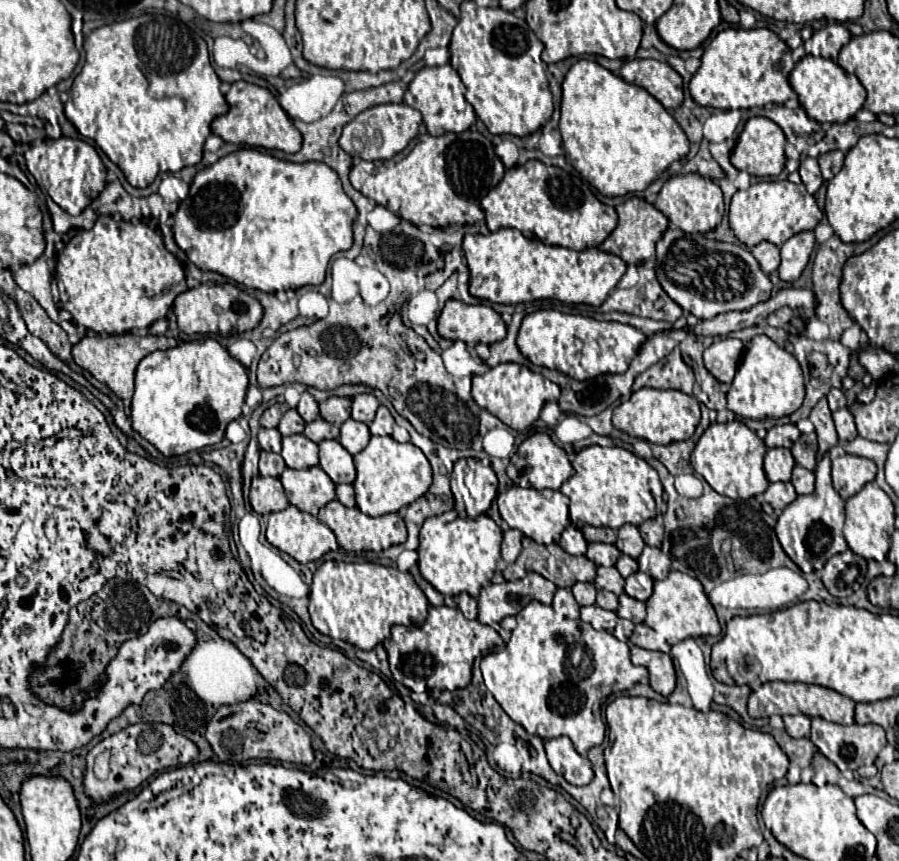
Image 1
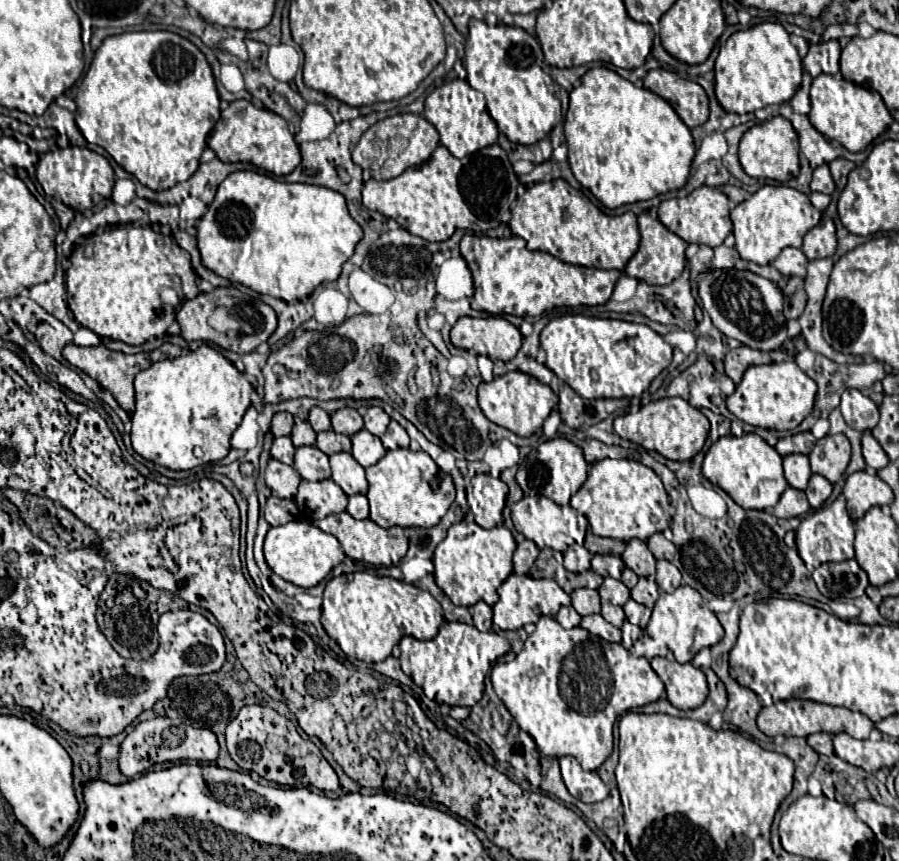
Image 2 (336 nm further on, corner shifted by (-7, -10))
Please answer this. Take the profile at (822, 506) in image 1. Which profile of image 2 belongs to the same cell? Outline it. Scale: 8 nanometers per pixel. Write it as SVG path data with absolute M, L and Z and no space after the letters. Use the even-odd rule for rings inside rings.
M839 495L829 505L809 513L805 519L801 519L801 525L797 527L797 551L801 555L807 569L813 572L821 563L829 561L847 561L855 557L854 552L854 522L845 509L845 499Z

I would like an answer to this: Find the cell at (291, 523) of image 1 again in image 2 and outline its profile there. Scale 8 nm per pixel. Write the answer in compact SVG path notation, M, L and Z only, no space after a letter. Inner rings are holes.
M291 521L287 525L271 527L265 535L265 561L273 569L273 573L283 577L285 581L307 589L315 587L329 575L333 567L345 561L345 553L341 551L341 545L333 535L323 533L309 521Z

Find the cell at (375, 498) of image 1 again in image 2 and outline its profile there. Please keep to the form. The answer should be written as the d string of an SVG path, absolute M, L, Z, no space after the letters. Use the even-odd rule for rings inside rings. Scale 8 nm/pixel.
M397 449L367 467L369 491L367 499L371 505L371 521L381 527L433 527L447 513L455 501L455 485L449 473L441 471L425 451Z

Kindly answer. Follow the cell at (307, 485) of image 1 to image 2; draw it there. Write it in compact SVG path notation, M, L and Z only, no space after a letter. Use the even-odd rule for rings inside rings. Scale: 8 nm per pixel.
M333 479L323 481L301 481L295 503L303 519L323 519L331 513L341 513L347 509L347 495L341 491Z

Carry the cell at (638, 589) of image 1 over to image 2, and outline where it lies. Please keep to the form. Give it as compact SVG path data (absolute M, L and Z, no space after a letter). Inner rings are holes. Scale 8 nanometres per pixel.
M639 577L639 583L635 585L635 589L631 589L631 597L637 603L641 603L641 605L651 609L653 603L657 601L657 597L659 597L659 587L657 587L657 583L653 579Z

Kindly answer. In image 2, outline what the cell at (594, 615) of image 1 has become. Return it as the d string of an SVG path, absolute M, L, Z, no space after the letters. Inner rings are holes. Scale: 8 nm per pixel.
M587 615L581 619L581 627L587 629L591 635L597 635L611 643L621 643L621 629L613 627L609 621L605 621L601 615Z

